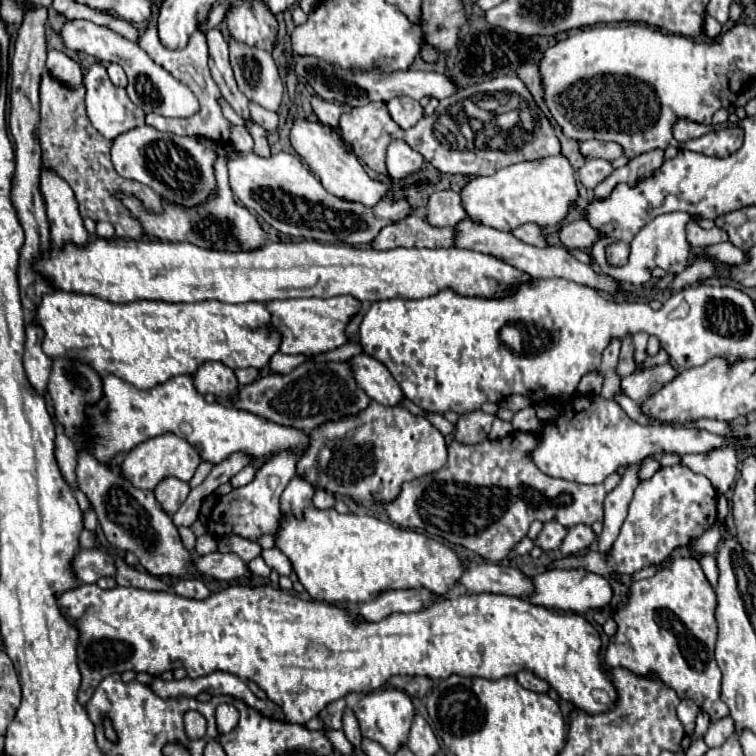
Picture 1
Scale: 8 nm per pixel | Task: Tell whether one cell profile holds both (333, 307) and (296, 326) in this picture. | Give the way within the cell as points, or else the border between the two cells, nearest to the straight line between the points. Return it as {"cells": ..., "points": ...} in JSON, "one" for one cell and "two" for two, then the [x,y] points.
{"cells":"one","points":[[296,307]]}

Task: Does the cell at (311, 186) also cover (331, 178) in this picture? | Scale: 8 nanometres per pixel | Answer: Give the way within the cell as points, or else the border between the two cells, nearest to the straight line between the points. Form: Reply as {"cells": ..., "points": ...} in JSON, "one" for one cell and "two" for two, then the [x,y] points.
{"cells":"two","points":[[299,157],[320,179],[322,186],[330,194],[343,198],[345,201],[361,202],[366,206],[375,206],[380,201],[380,198],[392,193]]}

